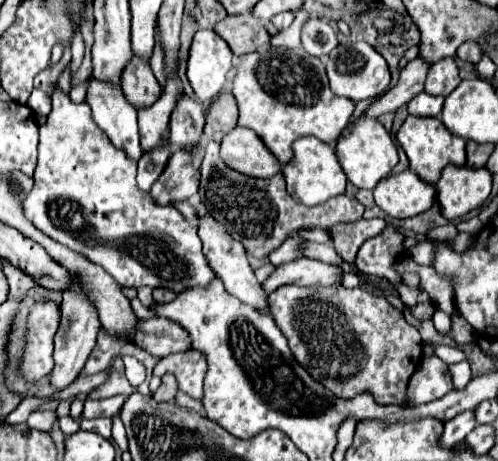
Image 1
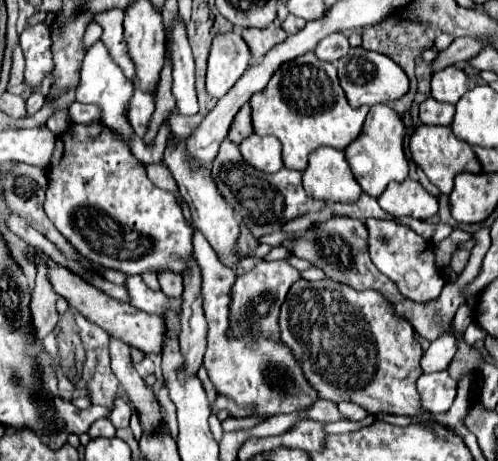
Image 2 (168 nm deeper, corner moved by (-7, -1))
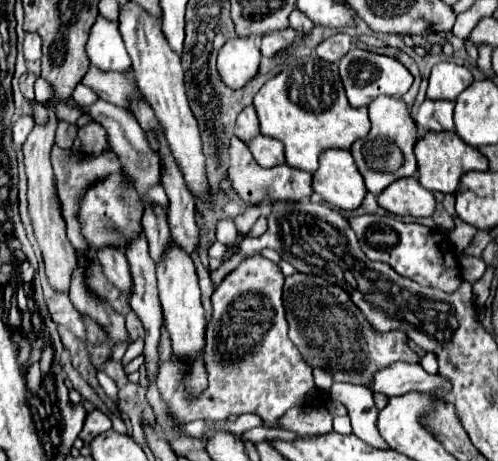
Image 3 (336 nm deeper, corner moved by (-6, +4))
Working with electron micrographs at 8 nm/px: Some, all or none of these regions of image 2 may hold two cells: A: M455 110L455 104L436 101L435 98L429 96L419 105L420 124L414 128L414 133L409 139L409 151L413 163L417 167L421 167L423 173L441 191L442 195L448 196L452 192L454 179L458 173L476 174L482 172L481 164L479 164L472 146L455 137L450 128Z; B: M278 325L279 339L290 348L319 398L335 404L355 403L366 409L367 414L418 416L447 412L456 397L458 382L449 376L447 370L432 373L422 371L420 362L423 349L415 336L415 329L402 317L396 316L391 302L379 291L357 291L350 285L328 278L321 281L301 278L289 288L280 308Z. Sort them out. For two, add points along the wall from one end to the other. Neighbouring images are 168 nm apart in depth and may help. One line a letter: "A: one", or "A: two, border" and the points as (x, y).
A: two, border (420, 124), (435, 125), (449, 126)
B: two, border (424, 372), (415, 381), (419, 405), (423, 412)

